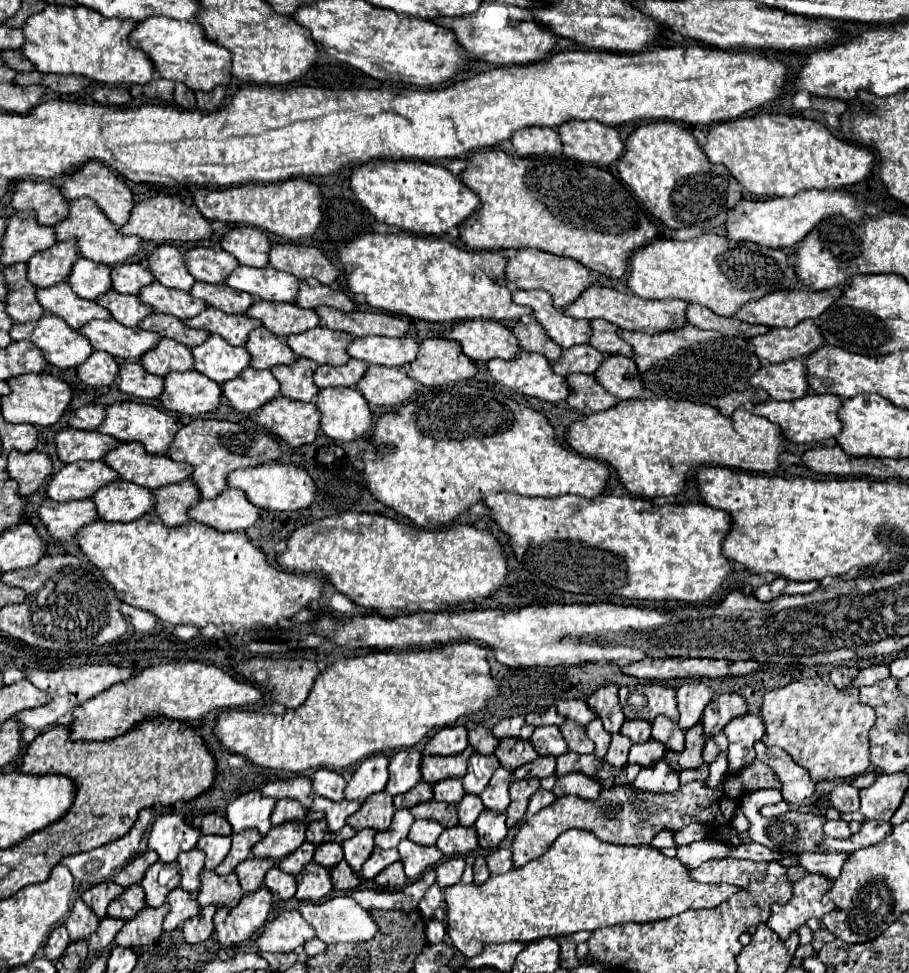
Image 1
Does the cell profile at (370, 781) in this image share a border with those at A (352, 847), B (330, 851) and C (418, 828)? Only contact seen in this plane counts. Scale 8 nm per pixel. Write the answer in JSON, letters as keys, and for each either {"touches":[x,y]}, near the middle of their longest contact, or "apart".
{"A":"apart","B":"apart","C":"apart"}

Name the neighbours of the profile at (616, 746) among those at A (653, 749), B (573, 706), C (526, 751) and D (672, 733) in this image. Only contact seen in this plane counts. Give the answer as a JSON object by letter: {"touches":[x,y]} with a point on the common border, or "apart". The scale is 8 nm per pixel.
{"A":{"touches":[628,752]},"B":"apart","C":"apart","D":"apart"}

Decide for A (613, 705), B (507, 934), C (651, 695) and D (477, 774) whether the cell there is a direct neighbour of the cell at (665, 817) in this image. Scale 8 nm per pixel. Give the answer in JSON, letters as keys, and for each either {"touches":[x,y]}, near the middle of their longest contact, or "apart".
{"A":"apart","B":{"touches":[582,829]},"C":"apart","D":"apart"}

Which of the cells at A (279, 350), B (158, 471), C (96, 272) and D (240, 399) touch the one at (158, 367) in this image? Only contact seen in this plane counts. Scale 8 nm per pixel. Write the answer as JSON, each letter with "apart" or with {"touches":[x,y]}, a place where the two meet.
{"A":"apart","B":"apart","C":"apart","D":"apart"}

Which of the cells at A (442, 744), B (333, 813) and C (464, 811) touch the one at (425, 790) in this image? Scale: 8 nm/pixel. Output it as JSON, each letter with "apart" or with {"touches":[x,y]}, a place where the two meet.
{"A":"apart","B":"apart","C":"apart"}

